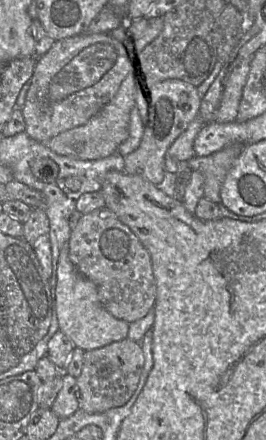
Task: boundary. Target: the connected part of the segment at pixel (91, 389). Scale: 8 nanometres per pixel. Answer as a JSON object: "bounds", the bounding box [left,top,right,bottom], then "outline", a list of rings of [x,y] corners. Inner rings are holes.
{"bounds":[76,338,143,414],"outline":[[[128,338],[85,351],[82,370],[76,378],[79,408],[89,414],[100,414],[125,405],[138,385],[143,366],[140,343]]]}

